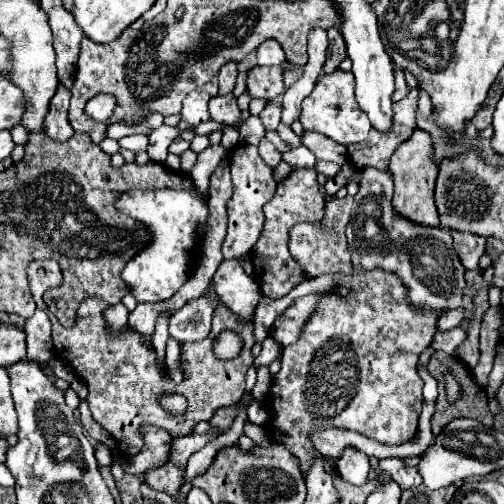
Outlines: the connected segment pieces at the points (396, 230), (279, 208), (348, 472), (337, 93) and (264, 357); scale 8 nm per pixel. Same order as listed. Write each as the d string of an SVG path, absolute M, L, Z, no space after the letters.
M377 168L361 170L361 188L355 196L357 208L353 210L353 220L347 226L353 260L357 260L361 268L385 268L389 272L397 272L397 276L405 280L409 302L415 308L425 306L435 312L443 312L443 308L459 308L465 290L465 276L453 248L453 238L447 230L417 228L417 224L409 224L407 220L401 220L401 216L393 216L391 198L393 180L389 172Z
M295 168L295 172L281 184L277 184L275 196L265 204L265 226L263 232L253 246L253 268L255 268L255 280L261 288L263 296L269 296L273 300L287 296L299 282L301 282L301 268L293 264L287 242L289 242L289 228L297 222L317 222L321 220L325 210L325 198L319 192L317 174L315 170Z
M349 450L337 462L337 470L339 470L343 480L347 480L347 482L351 482L355 486L361 486L361 484L367 484L367 474L369 474L371 466L369 466L367 456L361 456L359 452Z
M337 68L333 74L321 74L313 92L303 100L301 104L301 118L299 122L303 124L305 130L315 130L325 134L327 138L339 142L339 144L353 144L367 140L367 134L371 130L369 118L365 112L359 108L355 100L355 79L351 72L343 72Z
M265 338L263 342L261 342L261 352L259 352L259 356L255 358L255 366L259 368L259 366L269 366L273 360L277 360L279 358L279 354L281 354L281 348L273 342L273 338Z

